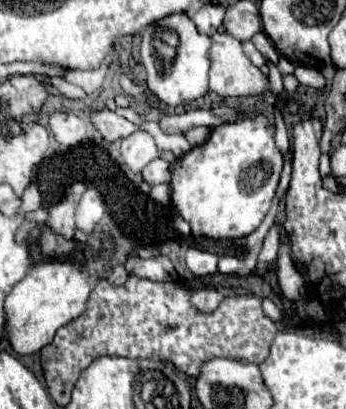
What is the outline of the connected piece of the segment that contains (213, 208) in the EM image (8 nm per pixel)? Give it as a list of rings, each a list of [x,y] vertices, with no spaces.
[[[257,115],[215,127],[211,129],[207,143],[193,147],[173,163],[173,177],[169,183],[171,203],[191,225],[195,237],[247,237],[265,219],[283,169],[283,157],[273,141],[275,129],[269,129],[267,125],[271,125],[271,121]]]

